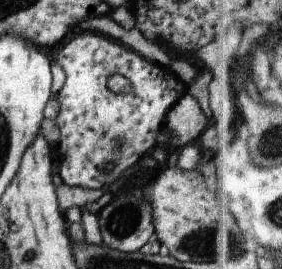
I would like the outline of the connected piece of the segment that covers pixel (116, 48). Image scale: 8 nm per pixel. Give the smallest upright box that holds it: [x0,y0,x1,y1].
[55,30,184,189]

